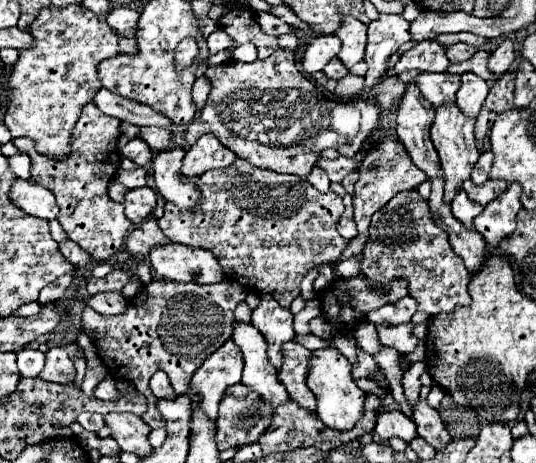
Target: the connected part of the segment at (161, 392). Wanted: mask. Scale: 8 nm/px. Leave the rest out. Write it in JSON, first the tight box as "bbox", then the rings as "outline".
{"bbox":[150,370,176,400],"outline":[[[162,370],[152,376],[150,388],[152,388],[152,394],[154,394],[156,398],[166,398],[166,400],[176,398],[176,394],[174,394],[174,390],[172,390],[172,386],[170,386],[170,380],[168,380],[168,376],[166,376]]]}

